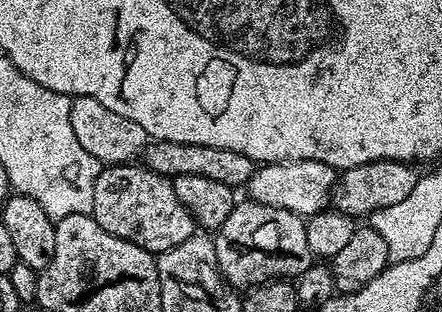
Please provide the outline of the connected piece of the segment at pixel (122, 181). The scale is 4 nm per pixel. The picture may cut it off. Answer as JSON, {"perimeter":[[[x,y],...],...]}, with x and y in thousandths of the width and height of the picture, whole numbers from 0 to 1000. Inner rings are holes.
{"perimeter":[[[324,526],[238,529],[222,577],[213,577],[213,654],[206,689],[222,718],[231,718],[231,731],[240,731],[240,744],[276,769],[294,769],[294,782],[312,782],[312,795],[339,801],[353,821],[394,795],[394,782],[412,782],[412,769],[430,769],[430,756],[448,737],[430,679],[412,667],[412,641],[394,628],[389,574],[367,567]]]}

